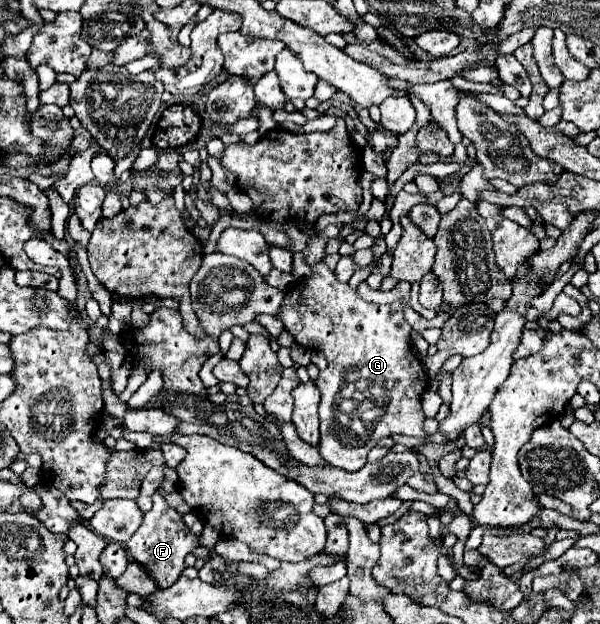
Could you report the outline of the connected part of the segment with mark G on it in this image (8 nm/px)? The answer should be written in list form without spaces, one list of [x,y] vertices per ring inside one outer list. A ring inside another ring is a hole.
[[[315,263],[311,265],[311,277],[297,281],[287,291],[277,319],[283,321],[285,331],[289,331],[299,345],[323,351],[327,357],[329,365],[315,381],[321,391],[319,453],[327,463],[345,471],[355,471],[363,467],[367,453],[381,437],[389,437],[393,433],[425,437],[425,413],[421,409],[421,393],[425,391],[425,385],[421,383],[419,389],[413,389],[411,377],[427,373],[411,351],[411,325],[403,317],[401,303],[365,303],[355,297],[355,289],[351,289],[349,283],[339,283],[325,263]],[[343,383],[353,383],[355,393],[363,393],[363,399],[369,401],[367,411],[349,415],[339,407],[343,401]],[[345,415],[347,429],[343,429]]]

